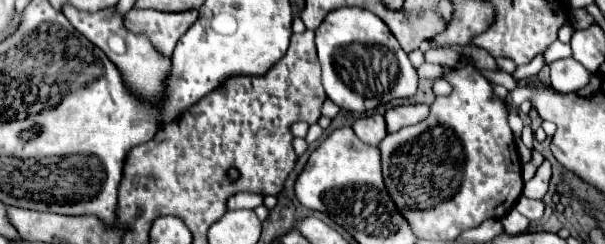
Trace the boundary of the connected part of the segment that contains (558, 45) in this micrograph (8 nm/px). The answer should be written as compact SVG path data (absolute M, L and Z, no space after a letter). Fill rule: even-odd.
M555 41L551 47L547 47L545 51L545 59L551 63L555 59L563 59L563 57L571 57L571 47L567 43L561 43L561 41Z

